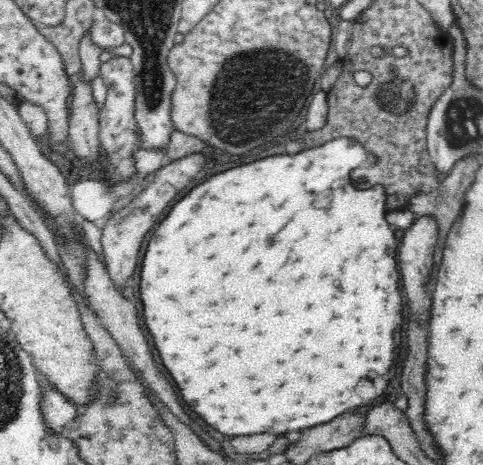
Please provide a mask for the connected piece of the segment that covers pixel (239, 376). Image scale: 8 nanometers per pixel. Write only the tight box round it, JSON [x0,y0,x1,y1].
[140,138,402,438]

